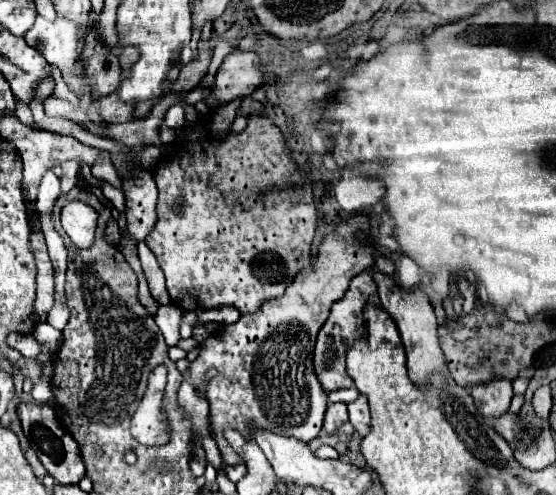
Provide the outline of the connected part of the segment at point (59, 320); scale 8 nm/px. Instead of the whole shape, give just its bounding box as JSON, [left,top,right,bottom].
[47,301,70,331]

